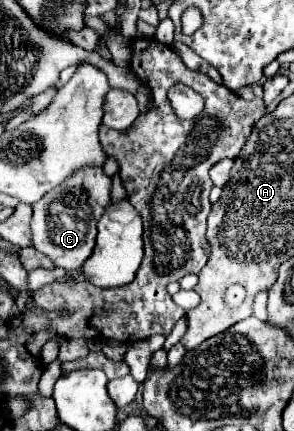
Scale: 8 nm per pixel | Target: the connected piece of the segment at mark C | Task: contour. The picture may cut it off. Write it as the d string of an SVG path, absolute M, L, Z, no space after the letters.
M87 167L77 171L65 183L49 191L39 203L33 205L33 219L31 219L31 233L33 233L33 247L47 255L55 267L63 269L77 269L83 261L93 253L95 235L97 235L97 221L101 219L103 211L111 205L109 199L111 179L99 167Z

